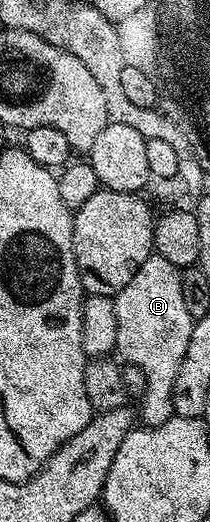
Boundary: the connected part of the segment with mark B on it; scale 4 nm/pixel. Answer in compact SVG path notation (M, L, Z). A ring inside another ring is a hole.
M150 255L142 266L138 266L138 274L115 293L112 302L114 318L118 318L115 351L120 352L121 361L146 370L147 395L160 396L160 420L168 420L174 414L172 387L178 366L186 354L186 346L190 346L194 323L182 296L181 273L181 269L166 262L166 258Z

